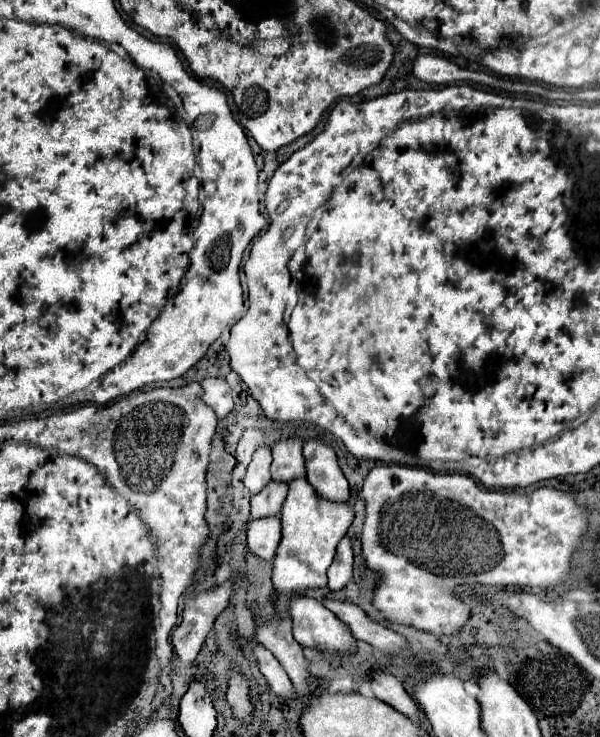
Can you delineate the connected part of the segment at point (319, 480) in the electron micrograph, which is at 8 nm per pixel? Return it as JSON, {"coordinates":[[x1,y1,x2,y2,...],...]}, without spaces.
{"coordinates":[[307,439,303,445,307,481,315,491,331,501,349,501,349,483,337,463,335,451,321,439]]}

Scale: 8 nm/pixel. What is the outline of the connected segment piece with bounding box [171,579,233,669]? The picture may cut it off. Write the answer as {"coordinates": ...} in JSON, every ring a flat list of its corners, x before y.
{"coordinates":[[225,581,221,587,201,593,195,599,189,599,179,627,173,631,173,649,179,659,179,669,191,665,199,655,207,633,213,627,215,617,227,607,233,595,233,581]]}

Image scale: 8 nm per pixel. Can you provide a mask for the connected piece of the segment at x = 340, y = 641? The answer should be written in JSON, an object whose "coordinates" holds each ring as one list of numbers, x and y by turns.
{"coordinates":[[293,595,289,601,289,613,293,619,293,637,303,647,315,647,329,653,349,653,355,645,349,629,319,601]]}

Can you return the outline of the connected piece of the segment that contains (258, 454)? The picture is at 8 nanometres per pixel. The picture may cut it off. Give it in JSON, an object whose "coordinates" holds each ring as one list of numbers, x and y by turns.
{"coordinates":[[261,445,253,453,253,459,247,465,247,473,245,473,245,479,243,479,249,493,259,493,271,481,269,465,271,465,271,447]]}

